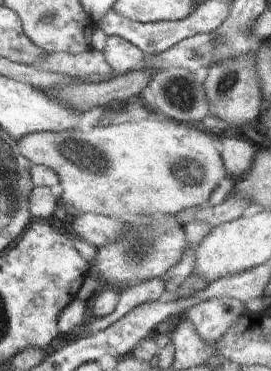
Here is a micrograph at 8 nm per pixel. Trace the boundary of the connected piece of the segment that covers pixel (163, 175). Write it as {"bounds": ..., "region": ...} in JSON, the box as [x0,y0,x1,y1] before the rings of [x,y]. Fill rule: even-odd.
{"bounds":[17,116,229,221],"region":[[[158,116],[110,126],[102,123],[97,127],[91,127],[91,131],[77,129],[77,131],[35,132],[27,134],[17,143],[20,145],[20,152],[32,164],[50,167],[57,172],[62,187],[58,201],[66,206],[66,211],[74,215],[87,212],[101,213],[121,221],[127,218],[125,217],[127,213],[152,217],[177,216],[189,209],[205,206],[219,181],[222,178],[229,178],[215,136],[191,128],[183,122]],[[99,155],[103,155],[101,159],[107,165],[105,173],[95,173],[91,167],[95,157],[99,163]]]}

